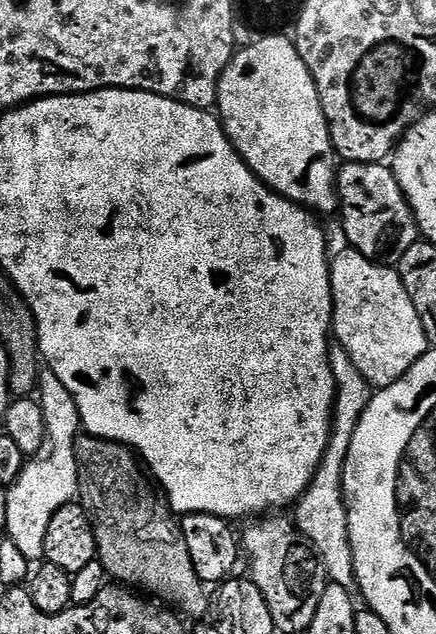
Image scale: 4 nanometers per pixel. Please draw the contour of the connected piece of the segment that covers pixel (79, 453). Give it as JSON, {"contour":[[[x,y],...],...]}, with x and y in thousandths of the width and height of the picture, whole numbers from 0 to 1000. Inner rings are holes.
{"contour":[[[202,686],[197,696],[202,699],[183,696],[174,702],[174,730],[183,737],[179,787],[211,814],[211,831],[220,836],[225,886],[255,912],[257,907],[266,912],[259,915],[268,921],[319,929],[424,972],[463,975],[475,964],[482,964],[479,927],[454,910],[445,885],[436,885],[436,866],[427,866],[427,847],[413,833],[413,819],[388,800],[383,785],[335,748],[323,726],[300,705],[264,699],[259,692],[229,692],[222,686]]]}

